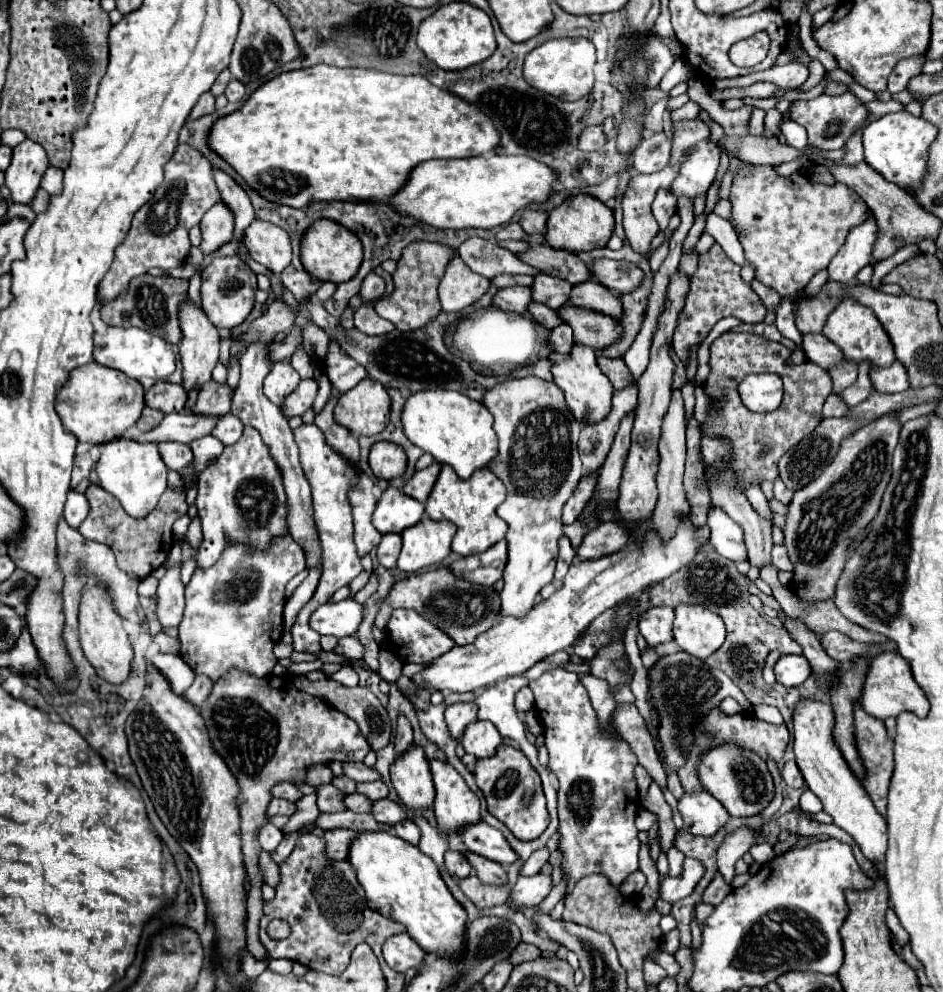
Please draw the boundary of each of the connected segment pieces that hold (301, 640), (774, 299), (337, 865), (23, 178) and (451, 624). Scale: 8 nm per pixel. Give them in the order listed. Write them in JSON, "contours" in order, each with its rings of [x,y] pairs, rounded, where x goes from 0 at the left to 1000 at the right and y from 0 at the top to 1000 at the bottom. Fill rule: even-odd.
{"contours":[[[[319,427],[315,433],[311,433],[311,438],[317,450],[321,476],[332,494],[334,528],[340,542],[340,556],[343,556],[343,581],[338,585],[338,591],[332,603],[315,619],[313,629],[309,631],[309,641],[311,641],[313,657],[328,657],[336,661],[340,657],[340,649],[338,649],[338,639],[334,635],[328,635],[328,619],[336,611],[345,609],[355,599],[355,595],[359,595],[362,591],[368,591],[385,575],[379,563],[379,554],[374,550],[374,520],[370,514],[370,506],[366,504],[366,498],[370,496],[370,486],[374,486],[374,478],[379,478],[379,474],[374,474],[370,466],[362,466],[362,462],[357,462],[357,458],[349,454],[347,446],[340,442],[340,433],[336,433],[334,427]]],[[[803,280],[796,284],[796,288],[799,288],[799,292],[805,296],[807,304],[813,308],[813,319],[811,319],[810,325],[812,327],[820,327],[820,325],[822,325],[822,310],[824,310],[824,306],[830,302],[830,298],[824,296],[820,290],[811,288],[809,284],[805,284]]],[[[319,841],[309,863],[296,871],[298,887],[292,895],[292,905],[287,909],[279,909],[279,923],[275,927],[275,948],[283,964],[304,966],[326,974],[328,978],[357,984],[368,976],[374,956],[389,950],[402,966],[402,972],[408,972],[404,964],[406,950],[417,942],[429,940],[429,933],[391,917],[387,899],[376,887],[370,869],[349,869],[349,865],[343,863],[343,855],[345,849],[340,849],[340,843]],[[290,925],[306,929],[309,944],[304,948],[287,948],[283,944],[281,935]]],[[[27,141],[14,149],[14,159],[5,171],[5,185],[12,192],[14,204],[33,204],[37,198],[43,177],[52,169],[50,155],[43,145]]],[[[472,573],[436,579],[427,585],[423,585],[423,587],[419,587],[417,593],[413,595],[410,603],[402,611],[398,629],[404,635],[408,635],[408,627],[413,625],[413,615],[419,615],[419,613],[425,613],[425,611],[438,613],[444,619],[449,619],[449,623],[455,623],[455,627],[459,627],[468,635],[476,637],[478,643],[487,651],[499,649],[508,639],[516,637],[519,633],[523,633],[531,625],[531,621],[529,621],[531,605],[529,605],[529,599],[523,593],[491,587],[491,585],[483,583]]]]}

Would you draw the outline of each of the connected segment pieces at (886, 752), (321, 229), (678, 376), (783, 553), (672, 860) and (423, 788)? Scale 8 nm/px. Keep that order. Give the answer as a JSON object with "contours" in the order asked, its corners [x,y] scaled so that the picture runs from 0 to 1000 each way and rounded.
{"contours":[[[[907,712],[907,734],[909,734],[909,754],[911,762],[915,766],[915,772],[919,776],[919,784],[915,788],[915,794],[919,796],[922,804],[926,806],[930,819],[934,823],[941,821],[941,796],[943,796],[943,786],[947,780],[947,746],[941,742],[941,736],[934,726],[917,720],[913,712]]],[[[336,224],[336,228],[330,228],[328,236],[323,236],[319,244],[319,262],[323,272],[336,282],[362,286],[372,282],[374,276],[379,276],[385,264],[385,248],[372,232],[357,228],[357,224]]],[[[712,351],[712,359],[714,359],[714,365],[716,365],[716,374],[713,386],[713,393],[716,393],[721,392],[726,385],[729,385],[727,370],[716,355],[714,355],[714,351]]],[[[820,548],[820,554],[818,554],[818,567],[820,567],[826,575],[841,577],[841,569],[837,567],[837,560],[835,560],[835,554],[832,554],[830,548]]],[[[714,853],[714,855],[707,859],[707,865],[709,865],[709,875],[712,875],[709,883],[720,883],[720,881],[722,881],[722,877],[724,877],[726,861],[724,861],[724,859],[720,859],[720,857]]],[[[442,752],[434,754],[434,760],[421,764],[415,772],[415,790],[425,810],[436,819],[449,819],[459,815],[459,786],[451,768],[451,758]]]]}

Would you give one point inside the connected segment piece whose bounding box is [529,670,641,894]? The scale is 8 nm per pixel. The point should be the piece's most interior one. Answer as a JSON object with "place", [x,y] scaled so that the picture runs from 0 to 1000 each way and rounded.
{"place":[633,805]}

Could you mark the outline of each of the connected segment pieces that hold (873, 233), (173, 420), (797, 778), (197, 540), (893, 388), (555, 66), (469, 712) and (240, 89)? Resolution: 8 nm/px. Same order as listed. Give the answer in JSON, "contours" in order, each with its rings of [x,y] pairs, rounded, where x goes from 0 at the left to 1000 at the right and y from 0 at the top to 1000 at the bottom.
{"contours":[[[[919,214],[919,222],[911,228],[905,228],[898,236],[894,250],[888,254],[883,264],[879,266],[879,282],[890,282],[900,288],[907,288],[907,276],[924,266],[926,262],[926,248],[930,242],[932,230],[924,214]]],[[[186,415],[186,417],[175,417],[175,421],[171,423],[169,429],[143,440],[143,446],[194,446],[200,448],[207,442],[220,440],[222,433],[226,433],[230,421],[213,421],[207,417],[198,417],[194,415]]],[[[843,766],[835,768],[832,774],[830,774],[830,786],[835,792],[839,794],[854,794],[854,786],[852,786],[852,780],[849,776],[843,772]]],[[[207,522],[207,524],[203,524],[203,528],[200,528],[200,534],[198,534],[198,540],[196,540],[196,544],[200,544],[200,548],[205,550],[205,554],[209,554],[211,552],[211,548],[213,548],[213,528],[211,528],[211,522]]],[[[949,363],[947,369],[941,369],[941,371],[928,369],[924,373],[924,385],[930,395],[938,395],[938,397],[962,393],[964,391],[962,371],[953,363]]],[[[595,38],[582,40],[559,54],[555,65],[555,77],[561,87],[584,95],[595,101],[614,101],[622,97],[629,89],[629,69],[631,69],[631,46],[622,38]]],[[[502,708],[493,710],[480,710],[472,716],[472,728],[474,728],[474,734],[476,734],[476,740],[478,744],[483,744],[485,748],[489,746],[495,730],[504,728],[506,726],[506,712]]],[[[245,81],[241,85],[241,91],[239,91],[239,97],[243,103],[256,103],[260,99],[260,87],[256,87],[253,81]]]]}

